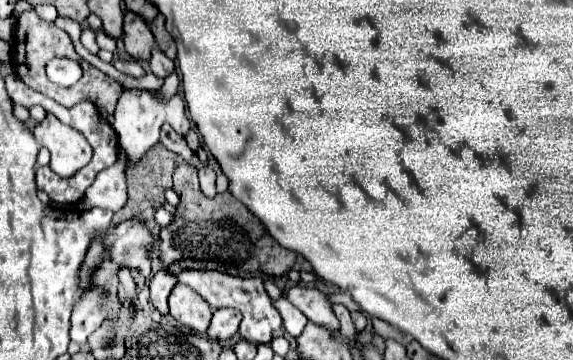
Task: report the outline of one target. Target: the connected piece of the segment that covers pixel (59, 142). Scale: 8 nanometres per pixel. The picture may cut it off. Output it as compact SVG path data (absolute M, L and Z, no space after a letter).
M53 114L35 126L35 140L51 152L51 170L63 178L71 178L89 164L93 150L87 138L75 128L65 126Z

